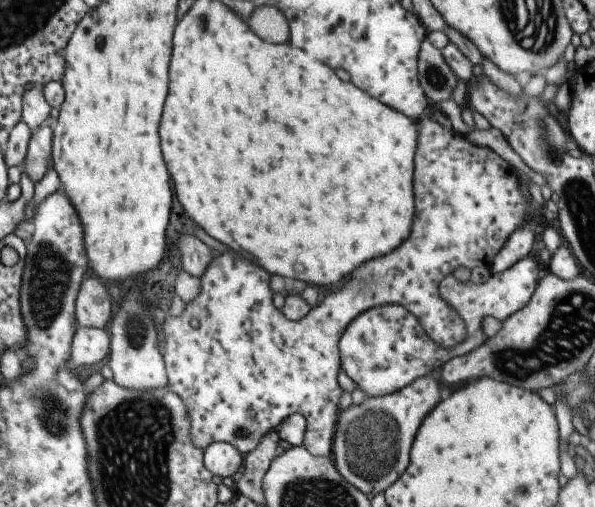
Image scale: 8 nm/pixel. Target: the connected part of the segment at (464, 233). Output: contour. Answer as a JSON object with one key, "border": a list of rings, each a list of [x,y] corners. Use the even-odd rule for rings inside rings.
{"border":[[[428,109],[416,120],[416,126],[418,146],[412,178],[414,218],[410,238],[408,242],[402,242],[398,250],[364,262],[358,270],[350,272],[344,288],[324,296],[297,321],[288,320],[281,309],[272,305],[272,293],[268,288],[270,274],[266,274],[262,267],[223,252],[214,256],[201,276],[197,297],[184,307],[179,316],[165,317],[162,358],[167,386],[186,405],[189,418],[187,436],[193,445],[204,450],[211,442],[220,441],[231,444],[239,453],[249,453],[264,433],[272,431],[290,414],[300,413],[305,420],[301,445],[315,457],[330,458],[339,412],[338,397],[343,391],[336,382],[340,366],[339,338],[350,321],[365,310],[382,305],[400,305],[418,319],[424,332],[440,346],[448,348],[463,341],[469,325],[464,326],[454,310],[439,297],[441,277],[450,275],[459,266],[489,268],[509,234],[529,217],[531,205],[520,194],[519,177],[514,167],[490,148],[476,145],[462,137],[461,133],[454,134],[454,130],[441,127]],[[192,318],[198,320],[198,328],[192,328],[188,323]],[[237,431],[243,431],[245,436],[238,438]]]}

